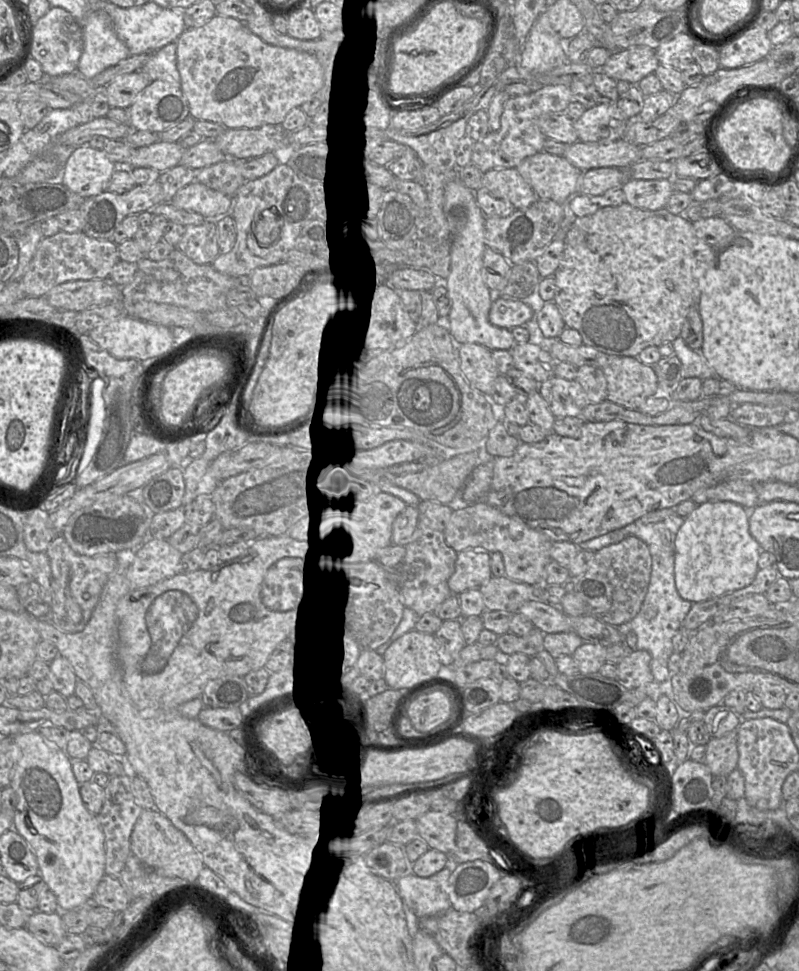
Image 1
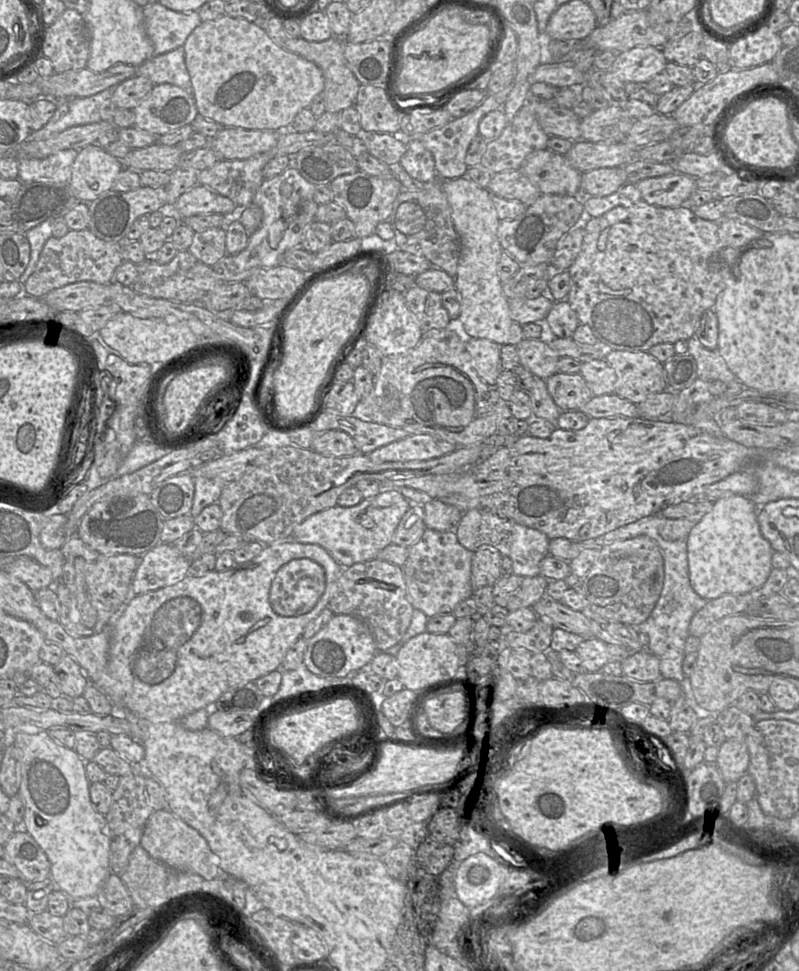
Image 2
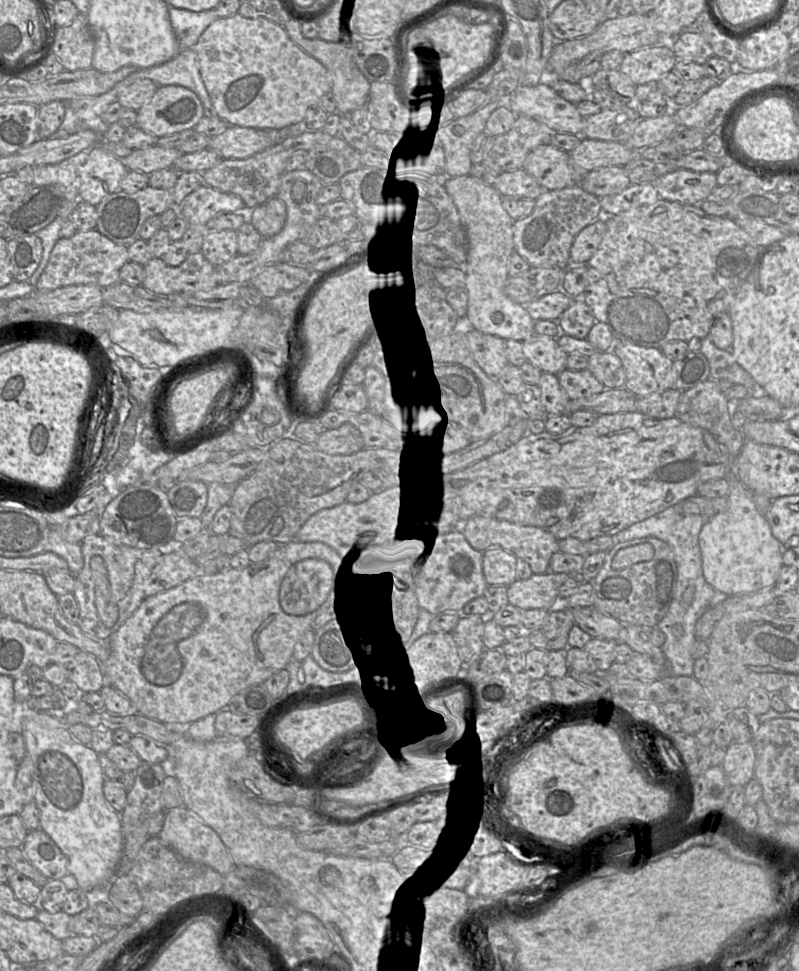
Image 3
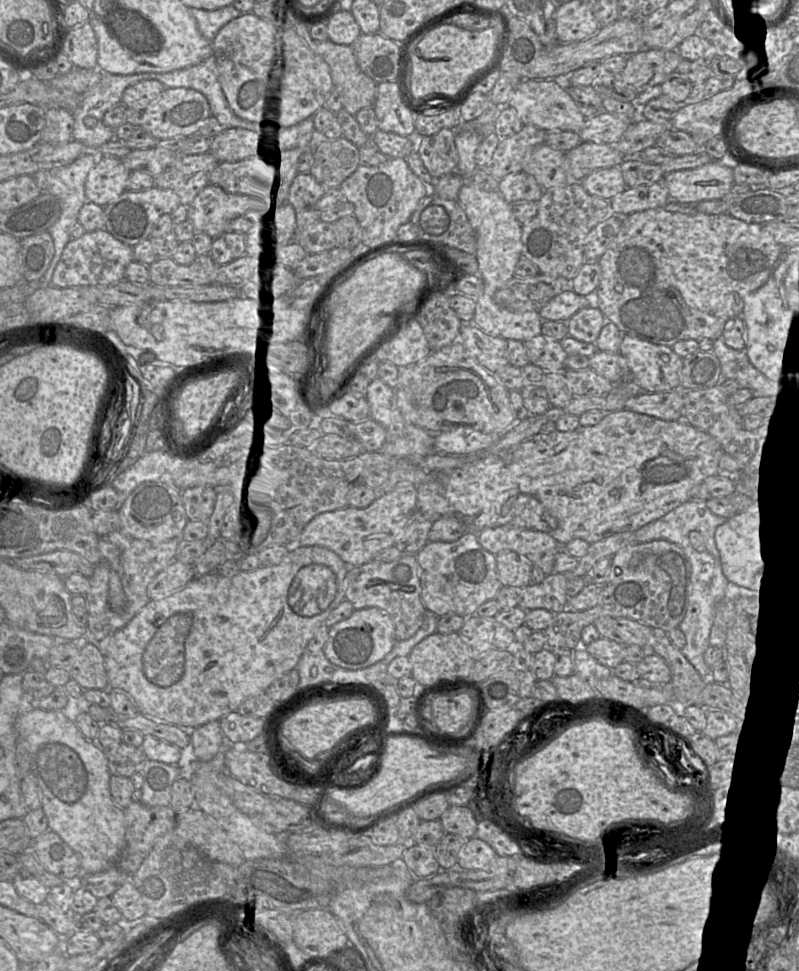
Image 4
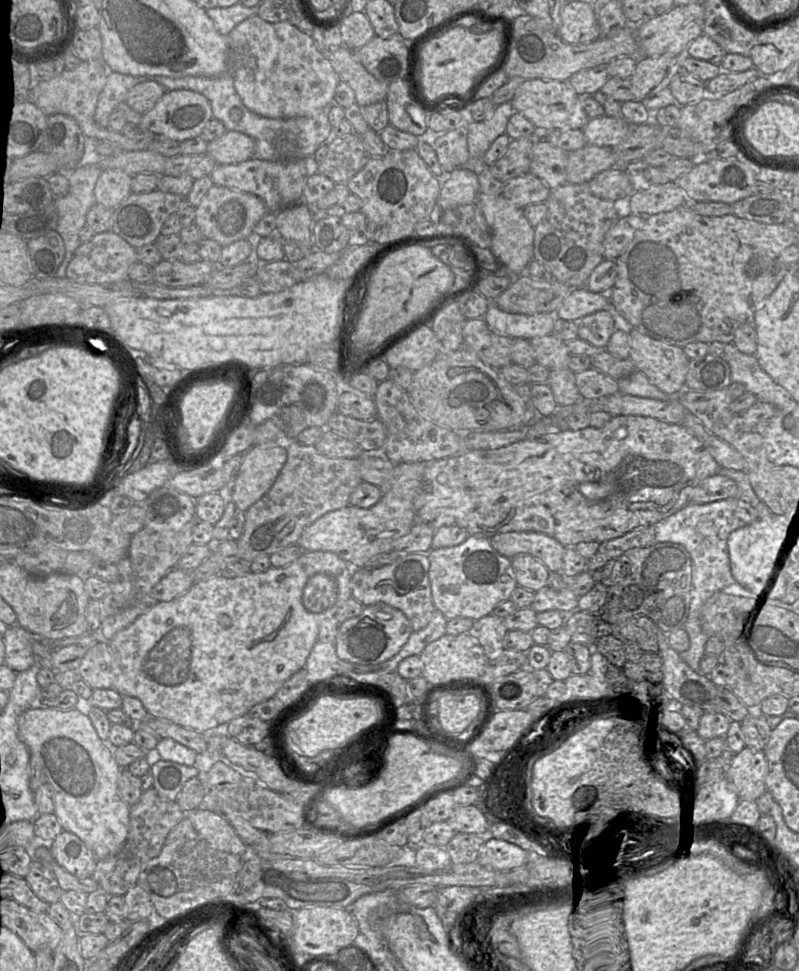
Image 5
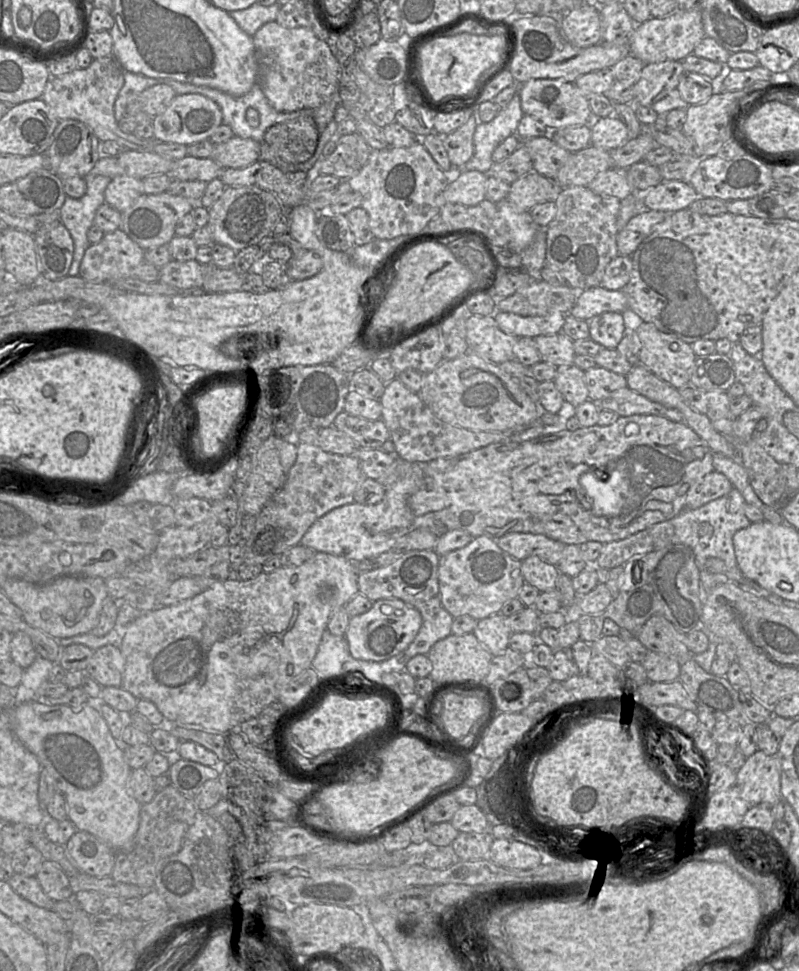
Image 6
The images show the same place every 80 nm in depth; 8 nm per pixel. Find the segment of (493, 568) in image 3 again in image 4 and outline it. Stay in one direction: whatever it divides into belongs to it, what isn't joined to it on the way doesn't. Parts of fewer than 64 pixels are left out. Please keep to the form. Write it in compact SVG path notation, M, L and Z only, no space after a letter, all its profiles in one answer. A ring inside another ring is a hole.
M513 551L496 555L498 578L503 587L523 588L531 584L533 565Z

